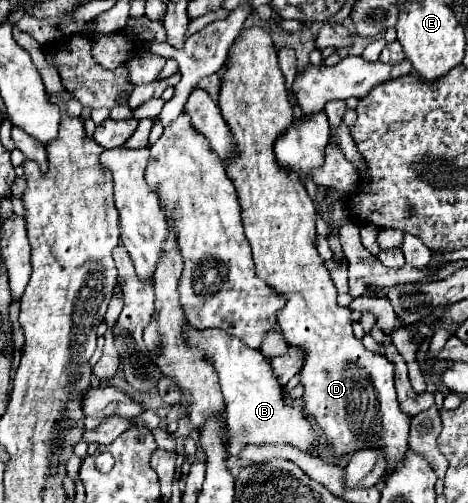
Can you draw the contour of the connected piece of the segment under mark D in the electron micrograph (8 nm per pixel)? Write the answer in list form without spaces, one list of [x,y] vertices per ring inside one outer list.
[[[262,27],[244,29],[230,45],[220,83],[218,107],[224,121],[228,121],[230,131],[234,133],[234,149],[238,149],[238,161],[234,161],[234,165],[226,165],[226,173],[230,175],[230,181],[234,183],[240,199],[244,235],[252,247],[256,275],[264,279],[272,289],[288,297],[286,307],[278,313],[278,325],[282,327],[288,345],[308,351],[304,367],[300,371],[300,383],[304,385],[304,411],[308,417],[312,417],[314,425],[322,429],[324,437],[330,441],[338,457],[354,453],[362,447],[380,447],[386,453],[390,471],[402,461],[408,449],[410,417],[404,415],[398,407],[392,363],[384,355],[368,351],[362,341],[354,337],[350,309],[336,305],[336,287],[314,245],[314,203],[310,201],[300,179],[294,177],[294,173],[286,173],[286,169],[278,169],[278,161],[274,161],[274,141],[294,123],[294,117],[288,91],[284,87],[284,77],[276,61],[276,49],[272,45],[270,31]]]

